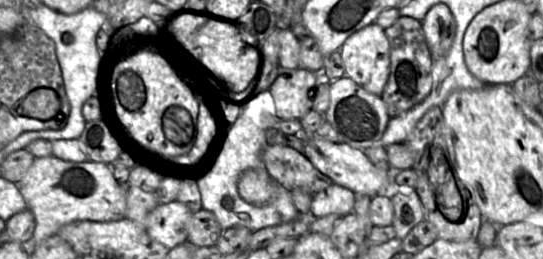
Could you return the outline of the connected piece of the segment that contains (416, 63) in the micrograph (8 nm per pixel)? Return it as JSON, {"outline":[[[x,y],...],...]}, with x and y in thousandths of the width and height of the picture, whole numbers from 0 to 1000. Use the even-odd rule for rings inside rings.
{"outline":[[[738,62],[709,131],[718,178],[718,278],[703,359],[713,436],[729,452],[775,398],[796,344],[796,216],[786,178],[777,81]]]}

